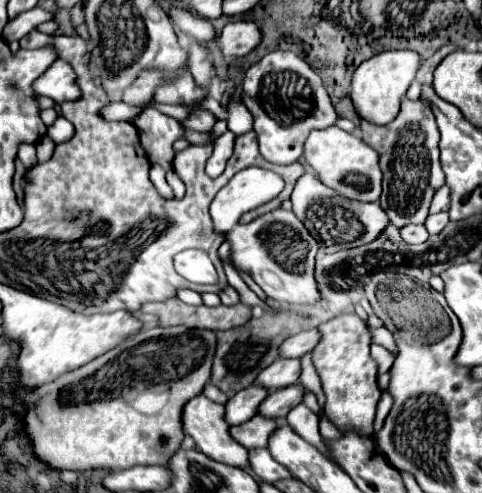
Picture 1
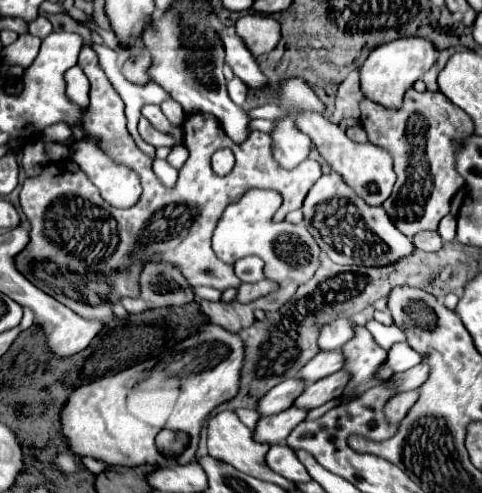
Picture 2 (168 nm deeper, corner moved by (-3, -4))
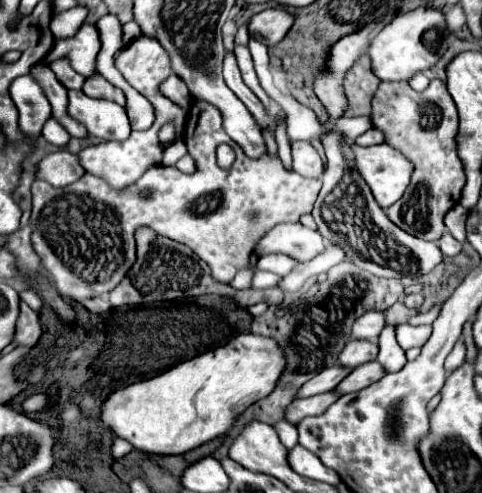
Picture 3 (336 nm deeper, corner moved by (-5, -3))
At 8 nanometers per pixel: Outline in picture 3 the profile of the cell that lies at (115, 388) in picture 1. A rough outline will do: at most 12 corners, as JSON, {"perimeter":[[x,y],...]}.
{"perimeter":[[243,333],[111,393],[139,451],[187,453],[271,395],[287,359]]}

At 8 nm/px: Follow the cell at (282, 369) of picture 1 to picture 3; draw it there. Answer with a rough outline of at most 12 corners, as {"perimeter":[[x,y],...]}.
{"perimeter":[[351,341],[339,365],[359,367],[375,361],[379,347],[371,341]]}

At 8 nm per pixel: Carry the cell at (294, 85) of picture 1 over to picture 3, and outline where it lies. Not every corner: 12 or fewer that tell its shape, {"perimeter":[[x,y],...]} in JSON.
{"perimeter":[[293,141],[293,169],[319,179],[323,161],[309,141]]}

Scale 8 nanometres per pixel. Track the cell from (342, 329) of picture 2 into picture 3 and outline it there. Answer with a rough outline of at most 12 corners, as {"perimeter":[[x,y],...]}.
{"perimeter":[[367,311],[353,323],[353,337],[375,341],[385,317]]}

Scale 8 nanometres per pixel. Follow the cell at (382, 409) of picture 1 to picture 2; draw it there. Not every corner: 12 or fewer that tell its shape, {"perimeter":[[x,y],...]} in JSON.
{"perimeter":[[419,392],[395,394],[385,404],[385,418],[401,422]]}

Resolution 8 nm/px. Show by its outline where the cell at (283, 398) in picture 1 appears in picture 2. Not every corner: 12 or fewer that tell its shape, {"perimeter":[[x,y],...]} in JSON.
{"perimeter":[[335,372],[309,384],[293,402],[317,408],[337,398],[349,374]]}

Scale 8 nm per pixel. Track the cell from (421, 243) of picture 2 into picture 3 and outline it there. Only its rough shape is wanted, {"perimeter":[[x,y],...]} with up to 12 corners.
{"perimeter":[[449,233],[439,239],[443,255],[455,257],[461,251],[457,239]]}

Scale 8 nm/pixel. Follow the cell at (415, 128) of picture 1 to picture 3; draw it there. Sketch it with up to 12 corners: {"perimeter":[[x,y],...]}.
{"perimeter":[[383,81],[373,127],[415,165],[387,209],[397,227],[439,241],[465,173],[447,85]]}

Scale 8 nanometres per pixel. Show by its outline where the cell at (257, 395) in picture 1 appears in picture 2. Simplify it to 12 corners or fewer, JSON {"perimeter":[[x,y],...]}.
{"perimeter":[[297,378],[273,386],[257,402],[259,416],[287,410],[307,384]]}

